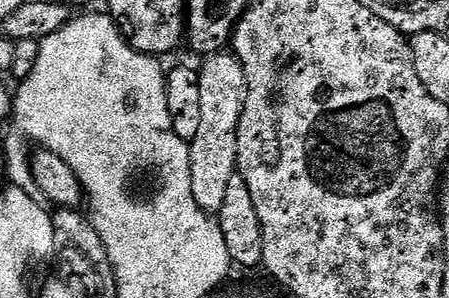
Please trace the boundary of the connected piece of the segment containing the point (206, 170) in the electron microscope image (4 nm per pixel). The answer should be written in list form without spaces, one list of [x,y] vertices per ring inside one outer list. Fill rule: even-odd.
[[[213,54],[203,63],[204,68],[199,69],[202,119],[198,126],[198,135],[190,142],[190,190],[194,190],[194,198],[200,208],[209,214],[216,214],[219,213],[224,195],[226,195],[226,185],[238,172],[236,127],[244,109],[244,95],[248,93],[248,83],[240,61],[235,55]]]

